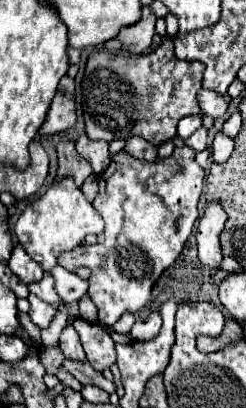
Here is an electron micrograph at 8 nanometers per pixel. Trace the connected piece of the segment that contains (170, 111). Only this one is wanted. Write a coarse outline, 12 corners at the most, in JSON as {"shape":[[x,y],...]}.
{"shape":[[173,37],[127,67],[95,51],[83,75],[87,135],[153,145],[205,115],[205,65]]}

